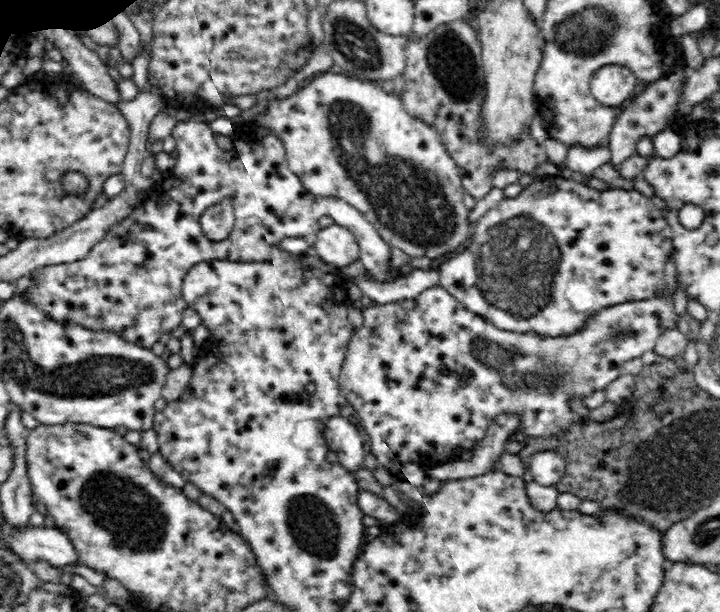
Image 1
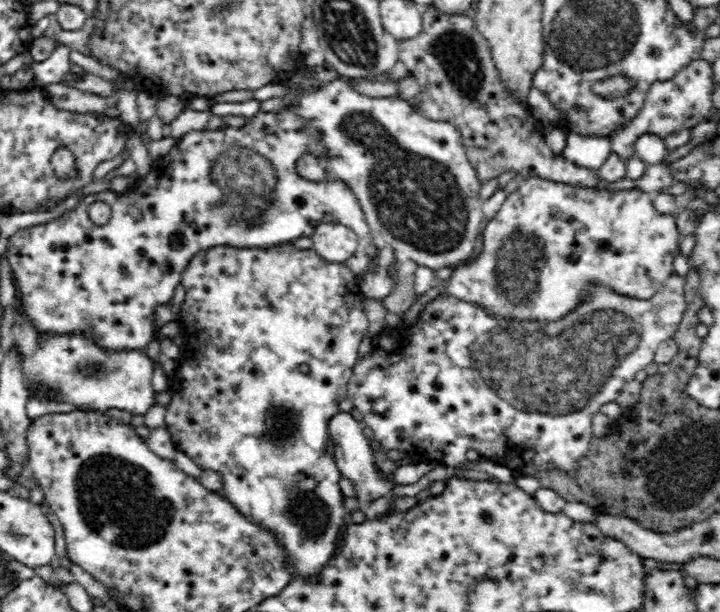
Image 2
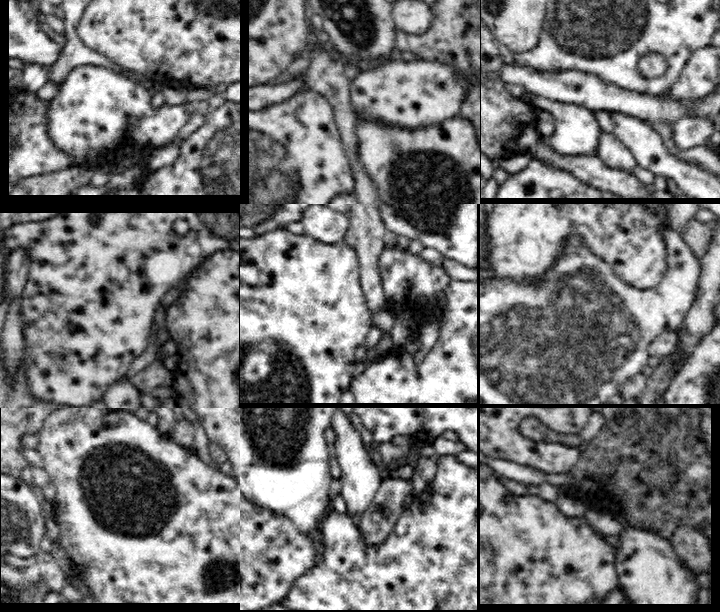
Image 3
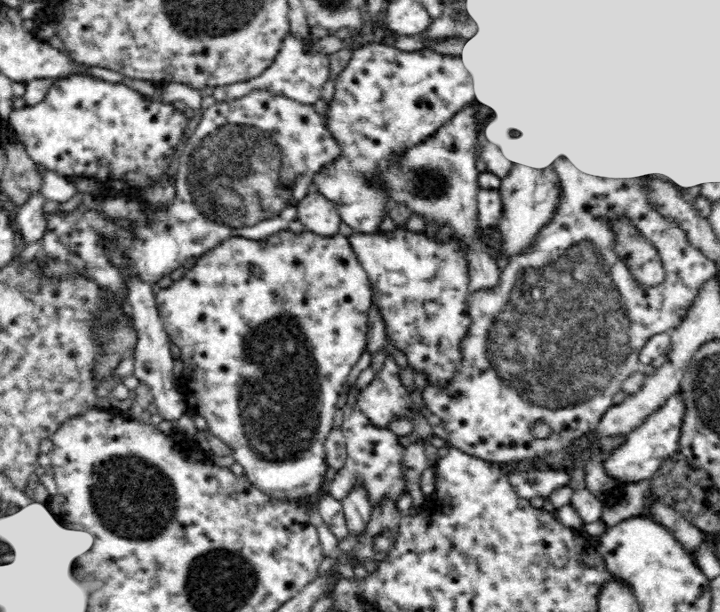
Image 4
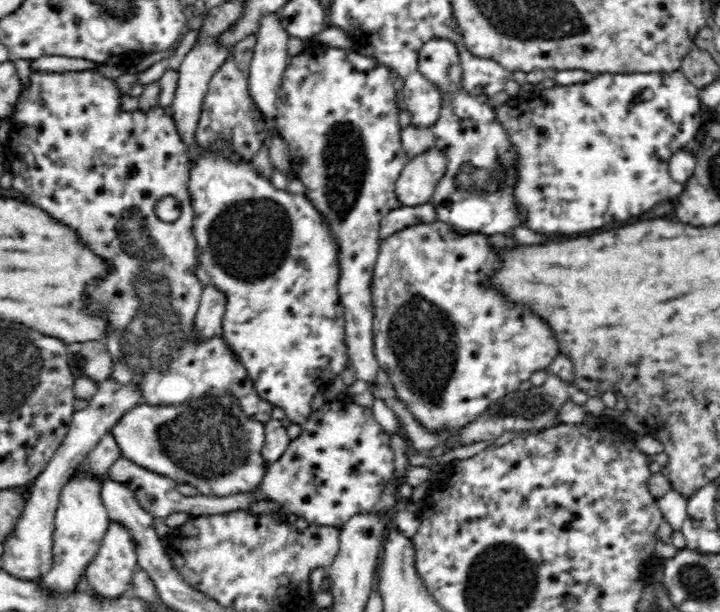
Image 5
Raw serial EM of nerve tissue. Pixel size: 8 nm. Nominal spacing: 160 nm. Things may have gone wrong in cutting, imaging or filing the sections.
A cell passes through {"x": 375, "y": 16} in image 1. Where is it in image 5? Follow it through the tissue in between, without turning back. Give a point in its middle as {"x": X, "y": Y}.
{"x": 303, "y": 17}

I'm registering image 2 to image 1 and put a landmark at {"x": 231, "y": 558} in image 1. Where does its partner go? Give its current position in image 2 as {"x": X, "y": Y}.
{"x": 227, "y": 550}

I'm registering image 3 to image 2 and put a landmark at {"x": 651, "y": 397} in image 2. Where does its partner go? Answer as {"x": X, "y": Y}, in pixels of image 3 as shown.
{"x": 651, "y": 393}

